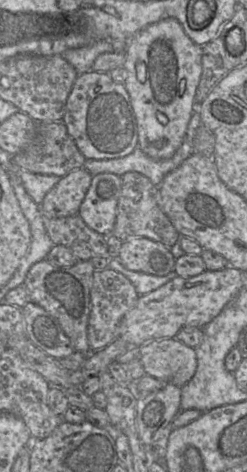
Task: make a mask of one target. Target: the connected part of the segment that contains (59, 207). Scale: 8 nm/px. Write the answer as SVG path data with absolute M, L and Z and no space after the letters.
M83 167L60 178L40 204L42 215L63 218L78 214L92 178L93 175Z

